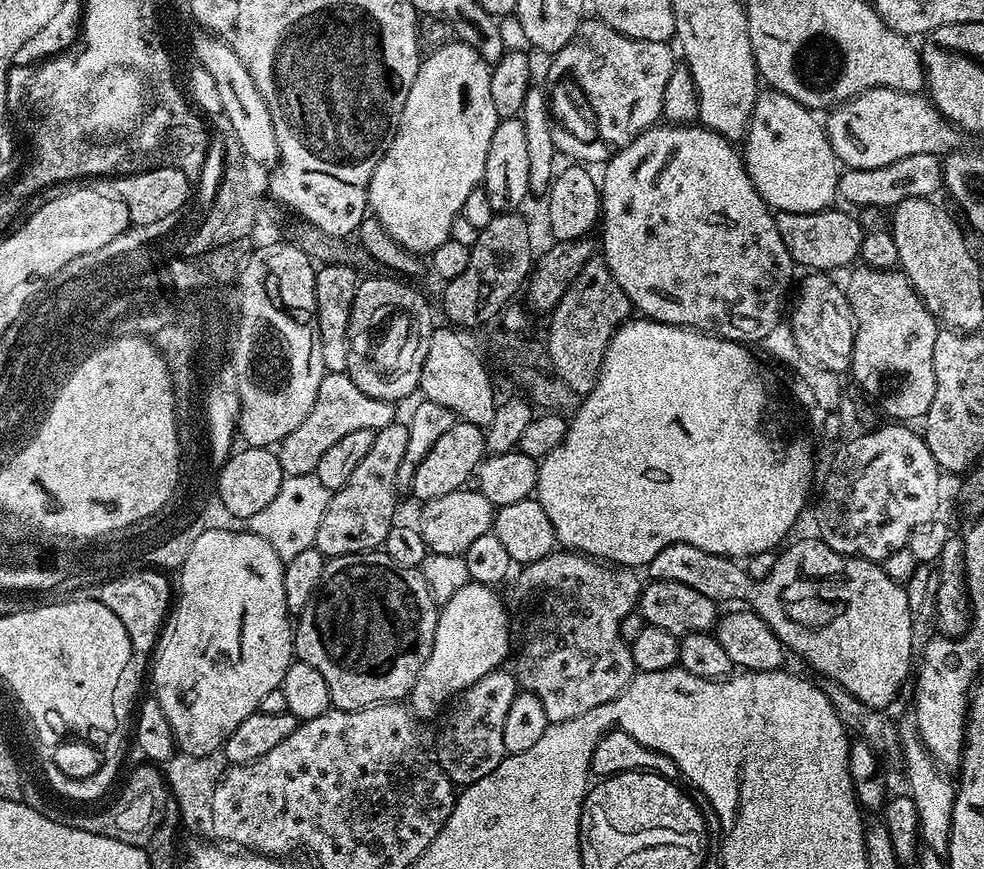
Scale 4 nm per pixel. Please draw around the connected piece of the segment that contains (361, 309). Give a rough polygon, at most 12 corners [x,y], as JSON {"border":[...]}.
{"border":[[392,274],[359,281],[346,375],[370,398],[417,391],[432,308]]}

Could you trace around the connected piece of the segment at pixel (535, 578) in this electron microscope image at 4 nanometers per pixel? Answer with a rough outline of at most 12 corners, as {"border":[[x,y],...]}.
{"border":[[571,550],[519,569],[544,592],[516,683],[549,724],[610,702],[638,669],[612,607],[617,569]]}

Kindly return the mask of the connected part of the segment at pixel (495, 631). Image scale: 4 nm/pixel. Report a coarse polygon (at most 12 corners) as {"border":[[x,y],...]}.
{"border":[[470,582],[439,609],[410,693],[439,713],[497,671],[512,628],[495,587]]}

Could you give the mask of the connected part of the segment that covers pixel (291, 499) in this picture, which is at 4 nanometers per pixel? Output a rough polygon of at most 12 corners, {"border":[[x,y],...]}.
{"border":[[285,476],[246,522],[280,559],[313,547],[330,493],[311,476]]}

